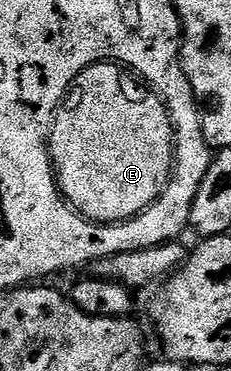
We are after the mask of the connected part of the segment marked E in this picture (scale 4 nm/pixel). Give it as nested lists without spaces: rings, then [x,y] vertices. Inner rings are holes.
[[[108,61],[105,63],[95,63],[93,66],[85,68],[75,79],[72,87],[56,107],[59,108],[53,111],[54,118],[52,118],[49,128],[49,150],[51,153],[51,166],[55,168],[55,181],[59,185],[59,190],[62,191],[64,199],[66,199],[79,214],[86,217],[86,219],[90,219],[93,223],[124,223],[125,220],[141,214],[149,205],[153,205],[153,201],[159,198],[161,192],[167,188],[167,182],[171,180],[171,164],[175,161],[173,115],[172,112],[168,111],[163,98],[155,94],[150,86],[140,82],[134,74],[124,70],[120,64],[114,61]],[[74,111],[79,114],[79,123],[73,124],[72,127],[66,127],[59,119],[69,118]]]

